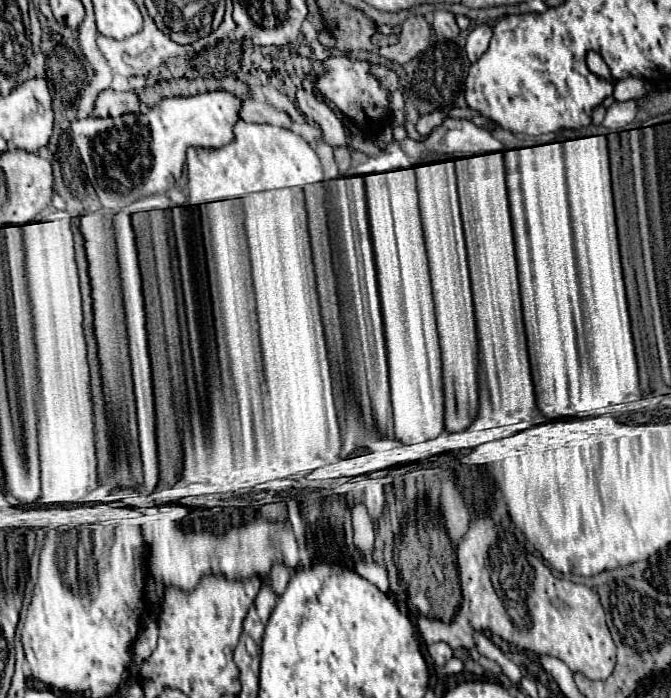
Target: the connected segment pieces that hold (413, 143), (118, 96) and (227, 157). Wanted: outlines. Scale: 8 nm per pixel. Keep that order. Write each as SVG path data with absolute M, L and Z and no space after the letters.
M445 118L443 124L433 128L425 140L405 138L401 142L401 148L411 158L417 158L419 152L423 152L423 150L433 150L433 152L441 152L441 154L465 152L465 154L473 156L473 154L499 152L499 150L503 150L503 144L497 142L489 134L489 130L475 126L471 120Z
M103 90L93 108L93 116L99 118L117 118L129 112L139 112L139 98L135 92L115 92L115 90Z
M239 120L235 124L235 142L221 148L189 148L187 150L187 178L189 178L189 204L205 204L227 198L241 198L251 192L305 186L323 180L321 160L315 150L295 132L269 124L249 124Z

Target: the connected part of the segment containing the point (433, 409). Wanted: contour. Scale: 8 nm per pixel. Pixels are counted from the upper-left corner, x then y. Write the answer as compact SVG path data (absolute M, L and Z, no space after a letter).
M393 170L365 176L369 230L375 254L377 284L381 298L381 314L387 342L391 400L395 414L395 438L403 444L425 442L437 438L443 426L441 398L433 396L433 380L429 372L429 350L425 330L435 328L435 308L431 296L429 264L423 240L423 226L417 200L415 170Z

